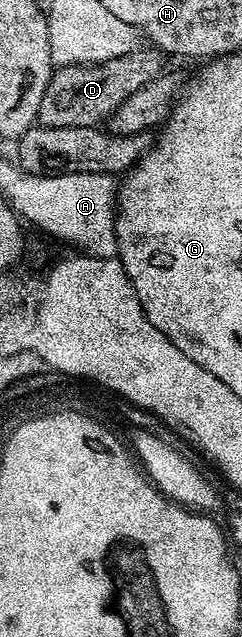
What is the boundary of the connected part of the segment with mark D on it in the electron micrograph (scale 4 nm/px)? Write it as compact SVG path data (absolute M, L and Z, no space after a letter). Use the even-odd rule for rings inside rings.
M138 48L127 56L96 64L56 67L47 84L47 92L43 92L37 122L51 128L100 127L113 115L115 108L119 108L119 104L127 100L127 96L139 92L139 88L143 88L162 73L162 51L148 49Z

